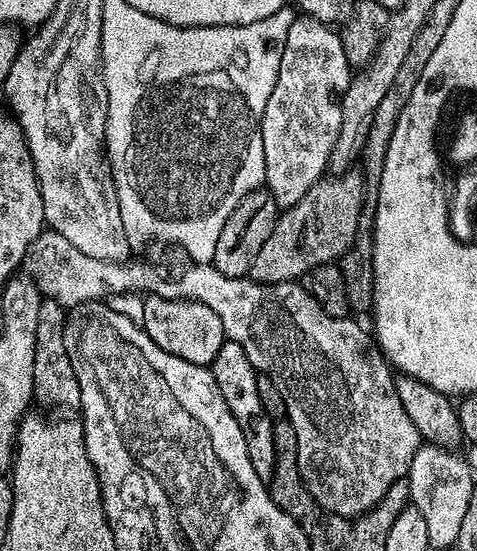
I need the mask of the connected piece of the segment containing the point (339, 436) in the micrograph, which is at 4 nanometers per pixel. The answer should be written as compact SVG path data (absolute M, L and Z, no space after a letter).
M46 228L43 229L42 235L28 248L24 270L29 277L33 278L36 288L43 298L55 298L58 303L67 308L77 308L84 305L85 302L101 302L109 299L109 294L142 293L142 295L155 298L187 298L190 302L208 304L208 308L212 308L212 312L216 312L216 316L220 316L220 324L224 324L227 339L240 344L240 348L244 348L244 352L248 352L248 360L252 360L254 369L258 371L259 375L269 377L276 388L280 390L281 395L284 396L285 417L292 424L292 428L296 428L300 476L304 480L308 492L312 492L312 496L322 505L325 513L344 516L345 518L359 518L359 516L374 508L374 505L390 491L392 484L396 484L396 480L406 478L409 475L412 456L416 456L416 452L419 446L423 445L424 439L419 436L416 424L412 424L412 420L408 420L408 412L404 412L404 404L400 404L400 396L394 390L396 378L392 373L392 367L382 351L379 350L377 341L368 333L367 327L365 330L360 323L353 322L353 320L358 320L350 316L344 318L328 316L328 312L324 312L324 308L320 308L320 304L316 304L316 300L312 300L312 296L306 291L305 285L298 282L260 284L259 282L253 282L249 276L244 278L224 276L224 272L217 270L213 264L186 264L183 270L178 266L170 266L167 270L161 270L160 267L153 266L150 262L134 261L105 262L104 260L96 260L92 256L84 256L84 252L80 252L80 248L75 248L70 241L64 240L64 236L60 236L56 231Z

